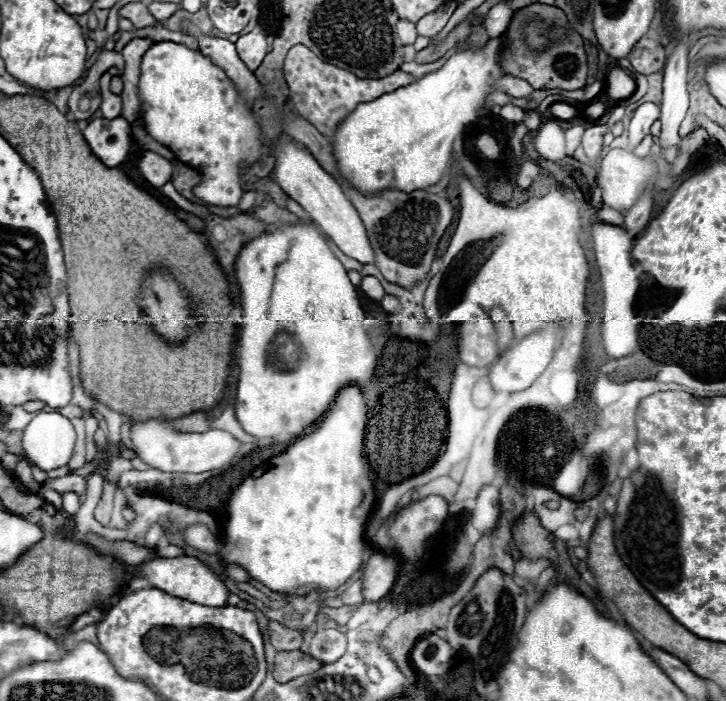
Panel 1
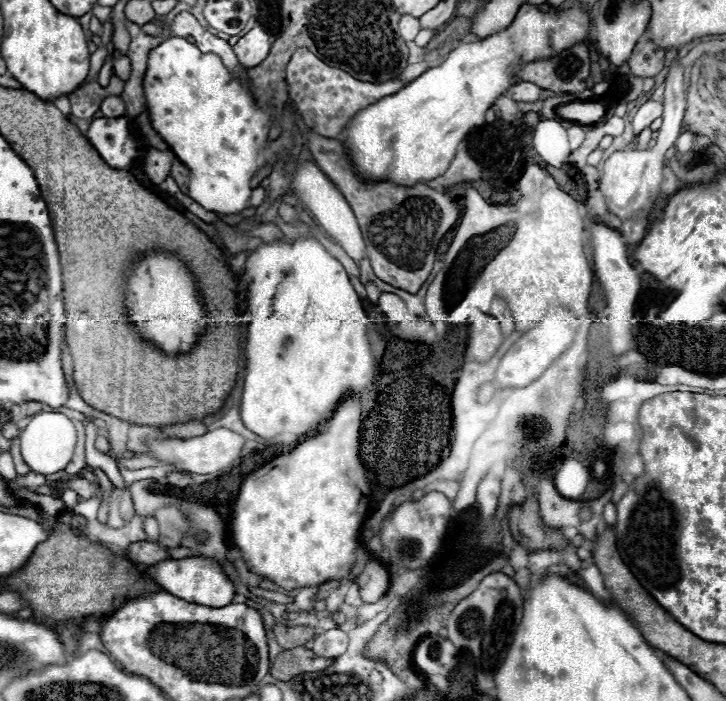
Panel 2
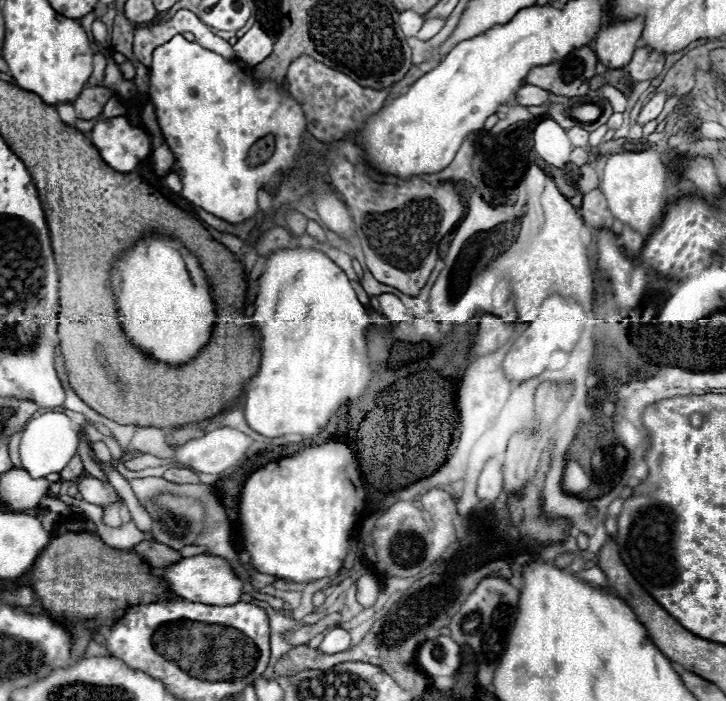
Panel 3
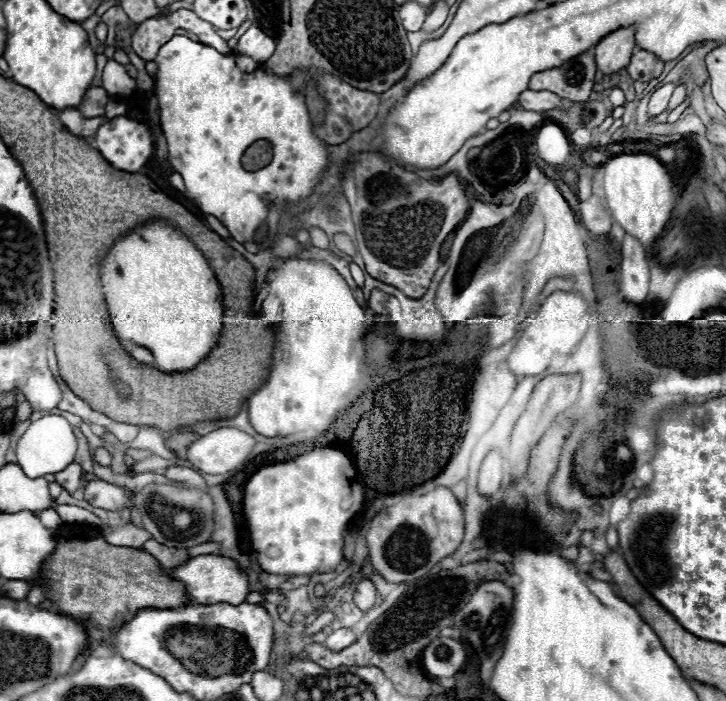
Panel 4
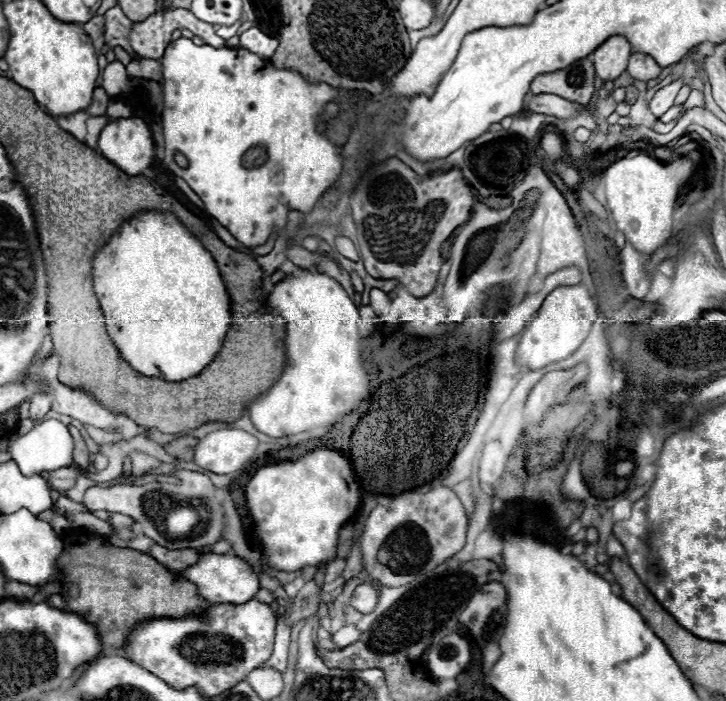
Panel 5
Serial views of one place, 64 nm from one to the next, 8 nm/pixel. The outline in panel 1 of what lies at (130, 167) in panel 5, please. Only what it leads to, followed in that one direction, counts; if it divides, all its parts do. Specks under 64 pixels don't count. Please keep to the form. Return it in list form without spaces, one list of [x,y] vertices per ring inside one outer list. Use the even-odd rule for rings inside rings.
[[[122,116],[114,120],[90,120],[90,124],[84,128],[84,138],[98,160],[110,168],[120,166],[132,154],[130,122],[126,122]]]

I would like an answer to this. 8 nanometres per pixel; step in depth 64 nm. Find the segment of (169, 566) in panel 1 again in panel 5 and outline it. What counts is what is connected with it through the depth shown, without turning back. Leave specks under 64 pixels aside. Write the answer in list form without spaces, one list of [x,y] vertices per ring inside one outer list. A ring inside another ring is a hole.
[[[202,554],[198,562],[194,562],[190,568],[184,572],[178,572],[184,580],[196,584],[198,594],[208,602],[208,604],[244,604],[248,602],[256,592],[258,592],[258,576],[252,572],[252,568],[236,558],[236,556],[226,556],[226,554]]]

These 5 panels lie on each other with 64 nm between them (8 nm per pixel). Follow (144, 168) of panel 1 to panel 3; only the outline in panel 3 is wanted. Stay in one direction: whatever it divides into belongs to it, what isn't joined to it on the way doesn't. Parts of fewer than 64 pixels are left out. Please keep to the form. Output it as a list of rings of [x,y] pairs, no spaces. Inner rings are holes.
[[[162,144],[152,150],[150,162],[152,162],[152,170],[156,176],[166,176],[174,164],[174,154],[170,152],[170,148],[166,144]]]

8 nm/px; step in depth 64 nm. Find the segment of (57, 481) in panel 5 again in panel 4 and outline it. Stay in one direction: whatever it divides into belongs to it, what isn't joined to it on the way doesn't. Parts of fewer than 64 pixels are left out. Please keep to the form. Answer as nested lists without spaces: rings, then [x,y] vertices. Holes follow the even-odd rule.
[[[72,462],[72,464],[66,468],[66,474],[64,474],[64,472],[58,474],[58,482],[60,482],[70,494],[76,492],[76,490],[80,488],[80,484],[82,484],[82,468],[80,468],[80,464],[78,464],[78,462]]]

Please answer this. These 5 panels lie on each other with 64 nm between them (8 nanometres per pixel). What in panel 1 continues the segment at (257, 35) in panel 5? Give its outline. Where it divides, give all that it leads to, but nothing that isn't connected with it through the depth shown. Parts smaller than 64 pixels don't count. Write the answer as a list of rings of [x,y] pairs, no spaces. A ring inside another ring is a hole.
[[[256,26],[250,34],[240,36],[236,40],[236,50],[238,50],[240,60],[248,68],[256,70],[262,64],[264,56],[266,56],[266,34],[264,34],[264,30]]]

